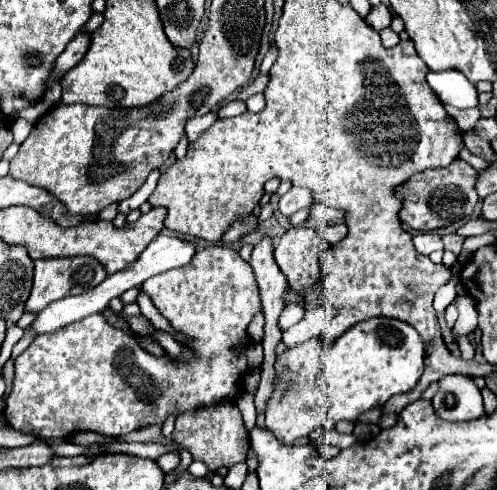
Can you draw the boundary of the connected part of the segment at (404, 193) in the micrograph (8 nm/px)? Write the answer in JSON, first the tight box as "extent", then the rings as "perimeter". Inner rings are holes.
{"extent":[397,157,479,231],"perimeter":[[[459,157],[447,167],[435,167],[411,175],[411,179],[407,179],[401,187],[397,187],[397,193],[401,197],[401,209],[399,209],[401,223],[417,231],[433,231],[465,219],[475,211],[475,205],[479,201],[475,189],[477,175],[479,171],[475,171],[467,161],[461,161]]]}

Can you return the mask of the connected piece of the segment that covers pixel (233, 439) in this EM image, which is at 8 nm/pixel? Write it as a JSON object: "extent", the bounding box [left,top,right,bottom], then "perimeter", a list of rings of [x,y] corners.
{"extent":[173,401,249,471],"perimeter":[[[223,401],[217,407],[203,407],[201,411],[185,413],[176,419],[173,441],[191,451],[195,461],[203,461],[211,471],[219,467],[233,467],[235,463],[245,461],[249,449],[249,435],[245,433],[241,413],[235,403]]]}

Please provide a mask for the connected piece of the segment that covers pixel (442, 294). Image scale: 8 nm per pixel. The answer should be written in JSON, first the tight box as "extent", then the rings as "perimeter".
{"extent":[433,278,458,313],"perimeter":[[[453,278],[437,290],[433,301],[433,307],[437,313],[444,313],[447,306],[455,299],[455,287],[458,282],[458,278]]]}

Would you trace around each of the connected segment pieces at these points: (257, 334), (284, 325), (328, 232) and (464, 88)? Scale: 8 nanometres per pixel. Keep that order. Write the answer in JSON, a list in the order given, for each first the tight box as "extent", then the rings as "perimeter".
[{"extent":[249,313,265,343],"perimeter":[[[257,313],[257,315],[253,317],[251,325],[249,325],[249,335],[251,335],[251,339],[253,339],[255,343],[259,343],[259,341],[263,339],[263,335],[265,335],[265,331],[263,331],[263,325],[265,325],[263,313]]]},{"extent":[277,303,305,331],"perimeter":[[[287,303],[287,305],[285,305],[285,309],[283,309],[283,311],[281,311],[281,315],[279,315],[277,327],[279,327],[281,331],[285,331],[285,329],[293,327],[299,319],[303,319],[303,313],[305,313],[305,309],[303,309],[303,307],[299,307],[299,305],[295,305],[295,303]]]},{"extent":[321,223,347,245],"perimeter":[[[335,223],[335,225],[327,225],[321,233],[329,245],[335,245],[337,241],[341,241],[347,235],[347,227],[343,223]]]},{"extent":[427,71,477,109],"perimeter":[[[457,71],[427,73],[427,83],[445,105],[457,109],[477,107],[477,89]]]}]

